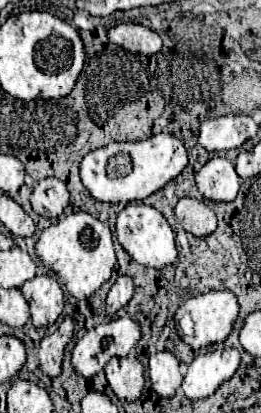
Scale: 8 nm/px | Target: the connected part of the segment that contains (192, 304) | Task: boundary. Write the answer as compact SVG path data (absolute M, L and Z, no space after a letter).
M210 291L196 297L190 297L186 303L182 303L174 318L182 331L177 331L180 338L190 346L192 350L199 350L208 345L214 345L218 341L224 341L234 327L234 321L238 317L240 305L232 291Z

